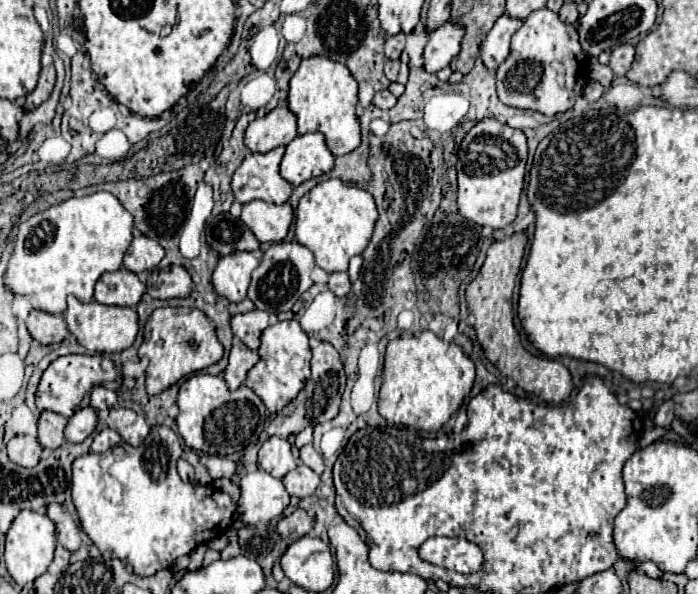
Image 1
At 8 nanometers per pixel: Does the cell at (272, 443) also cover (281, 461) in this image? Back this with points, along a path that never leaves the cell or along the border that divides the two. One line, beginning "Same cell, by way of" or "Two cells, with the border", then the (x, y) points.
Same cell, by way of (283, 448)

